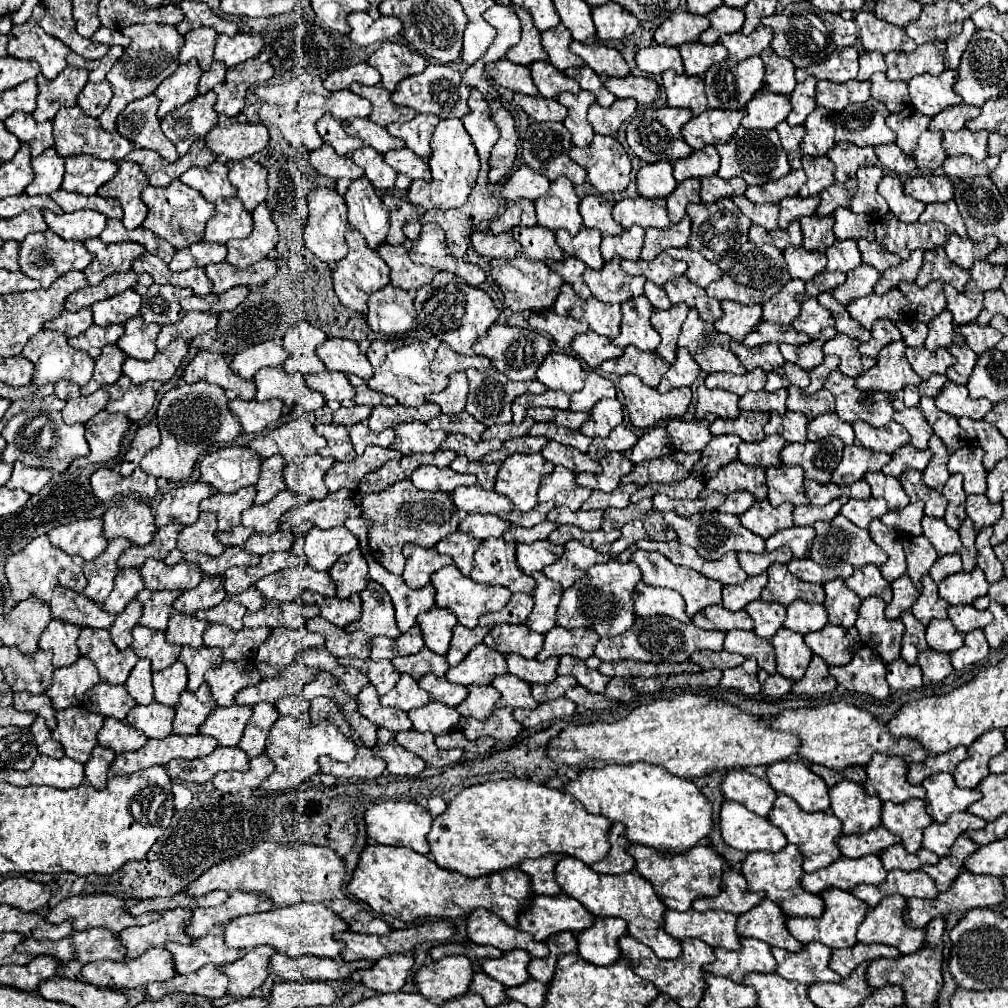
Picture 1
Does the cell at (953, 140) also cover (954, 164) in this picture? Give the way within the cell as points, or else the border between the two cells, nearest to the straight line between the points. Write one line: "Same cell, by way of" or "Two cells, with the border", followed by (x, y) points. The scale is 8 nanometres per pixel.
Two cells, with the border (948, 155), (967, 154), (970, 155), (976, 162), (983, 162), (983, 159), (986, 159), (988, 155)

